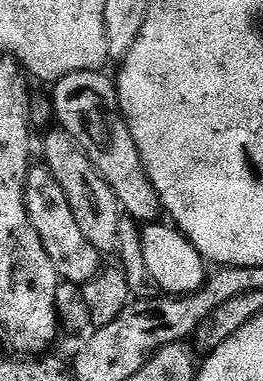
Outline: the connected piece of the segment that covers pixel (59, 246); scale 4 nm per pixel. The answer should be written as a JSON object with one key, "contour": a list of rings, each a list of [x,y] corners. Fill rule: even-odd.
{"contour":[[[33,164],[28,171],[26,199],[28,200],[28,214],[34,223],[35,230],[38,231],[47,254],[50,255],[56,270],[60,272],[61,278],[79,287],[94,280],[102,269],[102,264],[100,265],[102,253],[83,235],[74,217],[74,211],[71,210],[67,195],[51,171],[43,164]]]}

